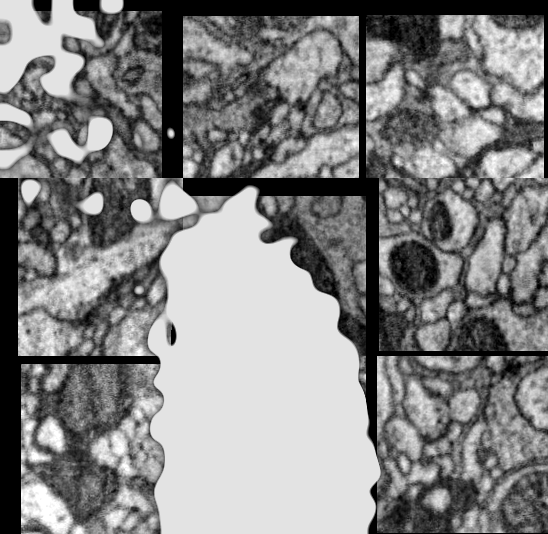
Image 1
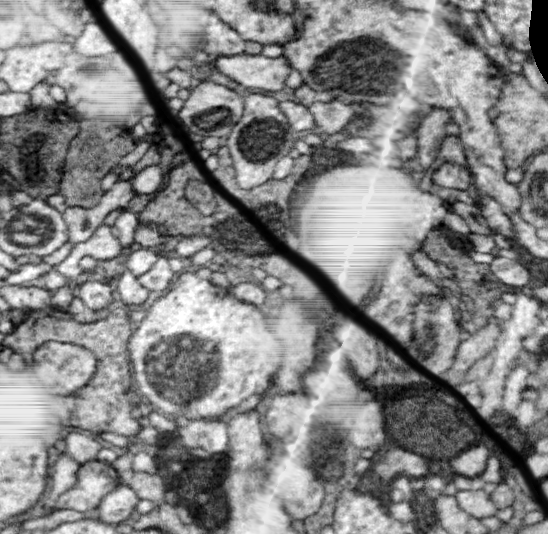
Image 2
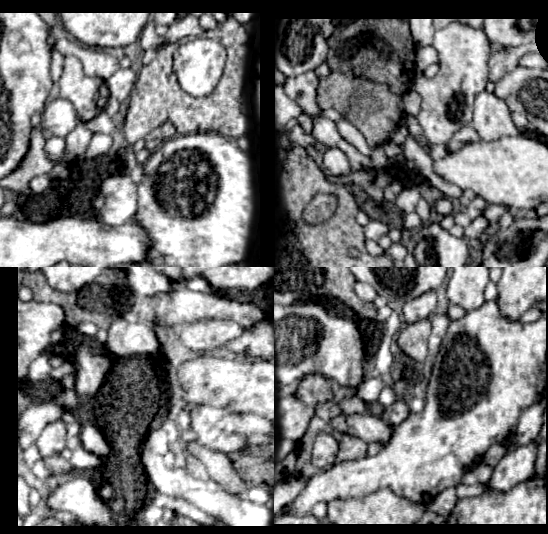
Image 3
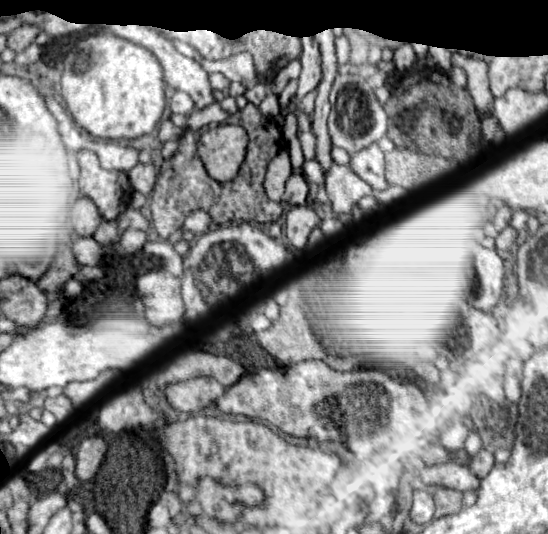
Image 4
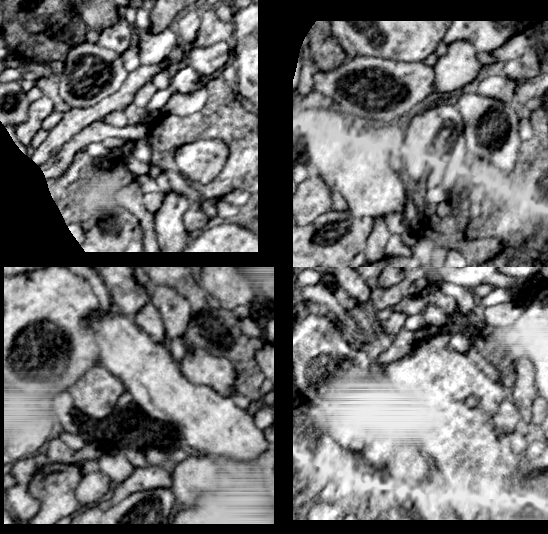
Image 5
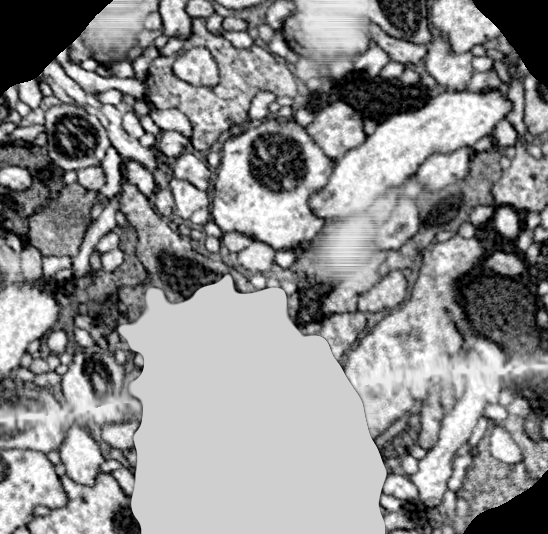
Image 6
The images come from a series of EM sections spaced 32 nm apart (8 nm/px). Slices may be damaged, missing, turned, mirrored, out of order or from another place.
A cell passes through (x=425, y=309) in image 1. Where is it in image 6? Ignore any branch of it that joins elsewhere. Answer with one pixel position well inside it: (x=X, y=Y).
(x=125, y=438)

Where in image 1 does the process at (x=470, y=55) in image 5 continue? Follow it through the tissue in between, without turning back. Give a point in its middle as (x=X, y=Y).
(x=484, y=267)

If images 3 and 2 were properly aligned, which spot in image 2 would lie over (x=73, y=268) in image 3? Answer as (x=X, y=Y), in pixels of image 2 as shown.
(x=297, y=487)

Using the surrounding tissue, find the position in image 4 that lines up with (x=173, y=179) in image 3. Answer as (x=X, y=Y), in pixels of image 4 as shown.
(x=216, y=277)

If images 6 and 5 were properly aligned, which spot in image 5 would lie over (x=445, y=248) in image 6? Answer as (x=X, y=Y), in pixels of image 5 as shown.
(x=220, y=292)

